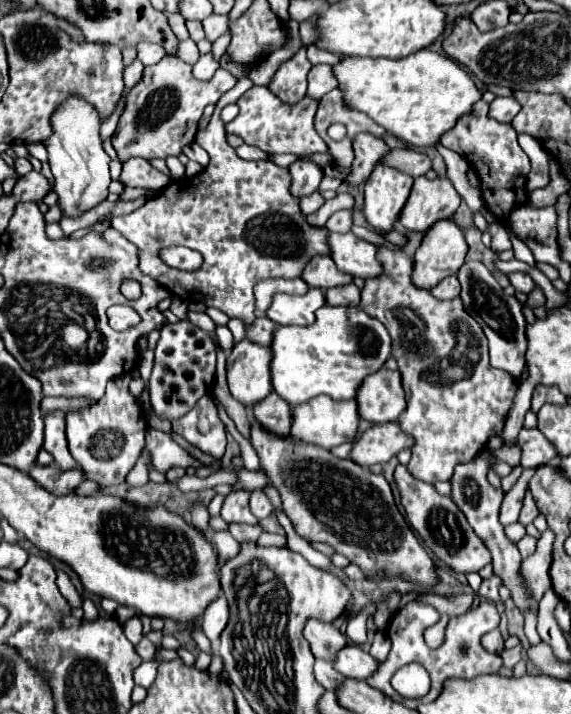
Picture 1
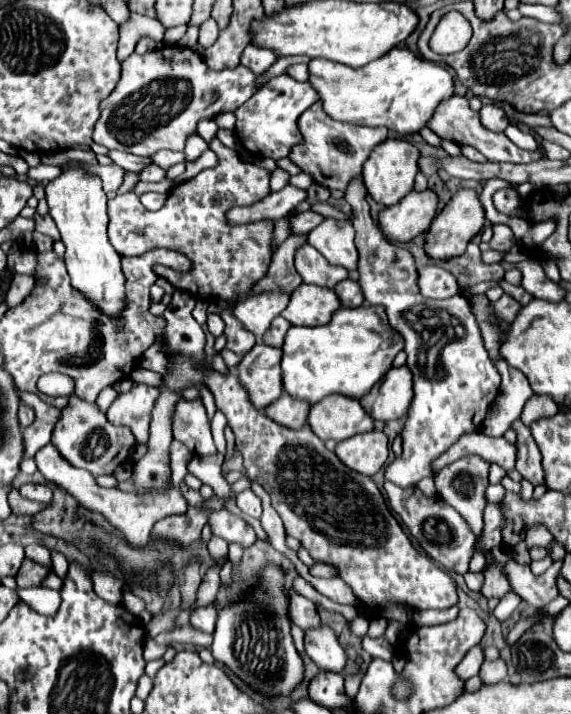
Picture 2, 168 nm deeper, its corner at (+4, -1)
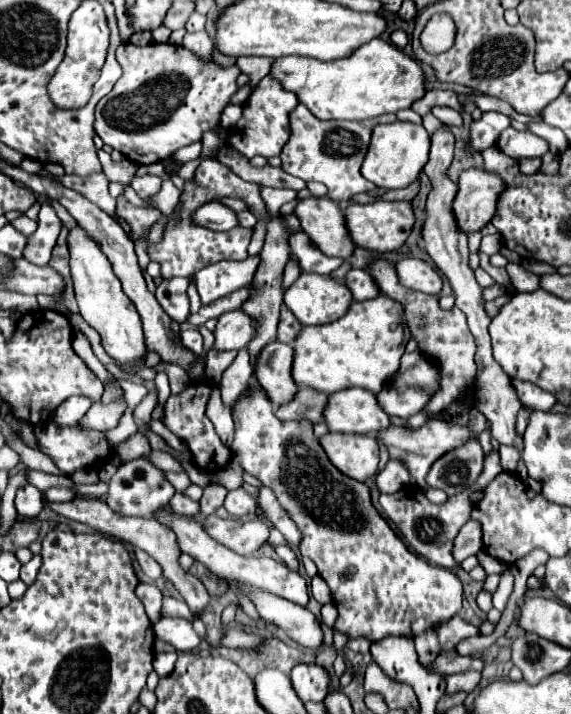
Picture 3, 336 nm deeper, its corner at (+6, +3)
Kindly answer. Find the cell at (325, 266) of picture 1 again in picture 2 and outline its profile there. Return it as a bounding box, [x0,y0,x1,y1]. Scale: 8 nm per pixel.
[295,246,347,288]

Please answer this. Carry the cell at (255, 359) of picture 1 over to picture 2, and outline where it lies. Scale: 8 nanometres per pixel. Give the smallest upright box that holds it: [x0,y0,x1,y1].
[237,344,281,410]

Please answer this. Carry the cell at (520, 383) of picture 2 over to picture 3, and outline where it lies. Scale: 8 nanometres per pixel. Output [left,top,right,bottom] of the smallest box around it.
[513,382,555,412]

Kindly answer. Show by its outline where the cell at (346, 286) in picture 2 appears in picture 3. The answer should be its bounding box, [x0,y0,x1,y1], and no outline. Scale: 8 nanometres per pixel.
[345,270,379,300]

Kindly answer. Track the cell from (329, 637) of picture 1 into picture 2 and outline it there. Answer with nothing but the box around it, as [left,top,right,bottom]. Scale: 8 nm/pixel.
[289,594,321,632]

